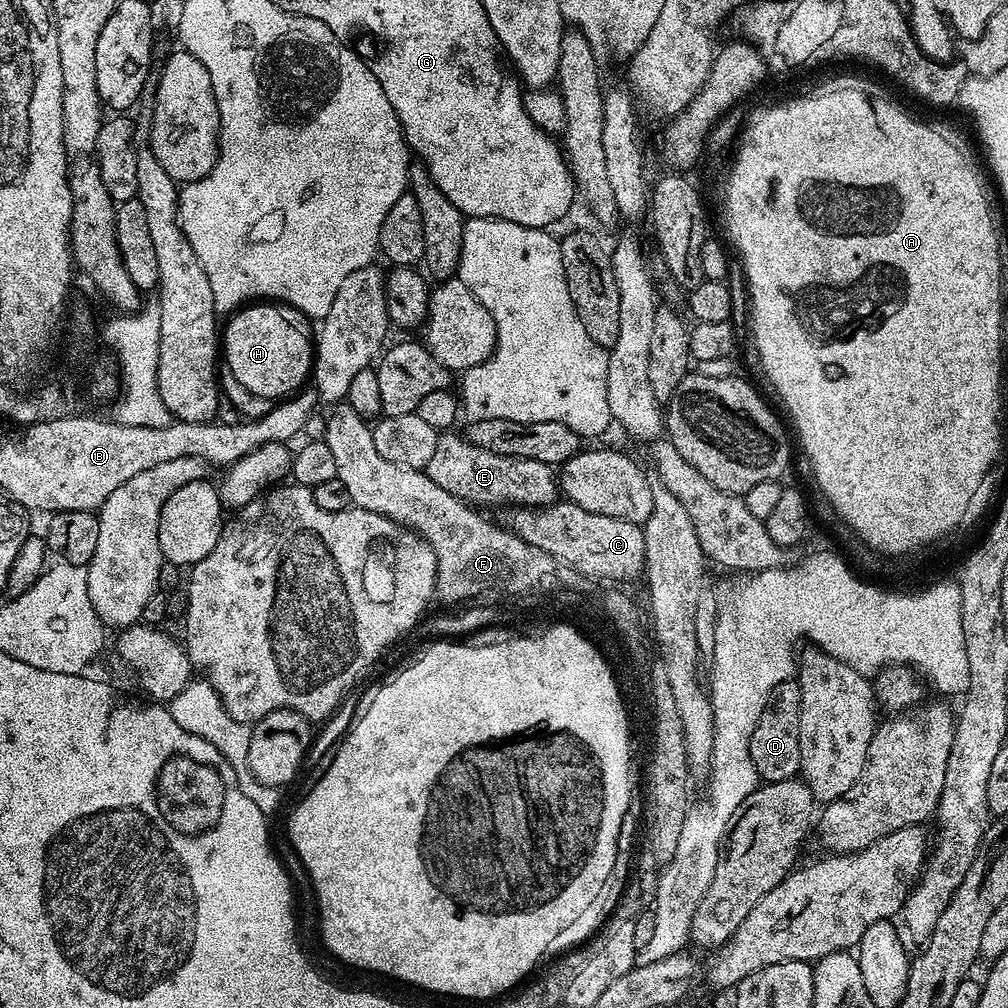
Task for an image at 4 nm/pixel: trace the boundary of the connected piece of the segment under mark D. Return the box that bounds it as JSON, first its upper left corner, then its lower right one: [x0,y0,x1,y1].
[750,678,802,784]

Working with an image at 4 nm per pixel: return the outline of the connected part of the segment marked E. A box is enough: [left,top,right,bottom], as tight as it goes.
[426,430,558,508]

